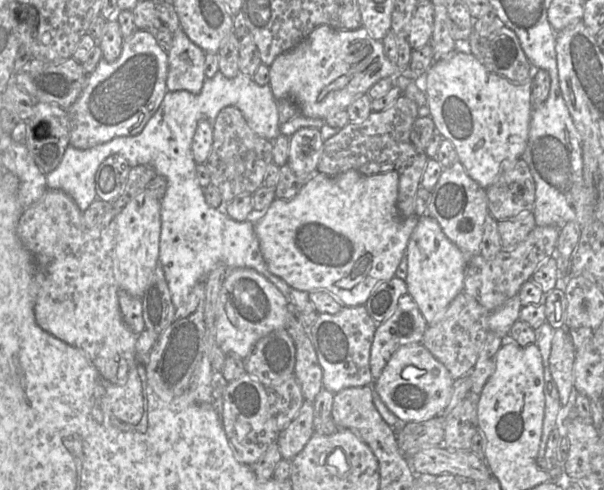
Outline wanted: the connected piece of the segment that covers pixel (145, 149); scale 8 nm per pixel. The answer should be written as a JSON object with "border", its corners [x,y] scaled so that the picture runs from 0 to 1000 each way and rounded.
{"border":[[[361,145],[351,159],[341,159],[336,178],[328,192],[318,192],[308,184],[278,186],[257,233],[248,241],[238,263],[227,276],[190,280],[180,290],[159,296],[147,304],[129,304],[114,296],[98,339],[83,353],[76,355],[78,380],[81,386],[98,386],[121,404],[129,422],[139,433],[151,414],[161,406],[157,359],[166,335],[180,318],[197,314],[204,318],[217,341],[228,337],[250,337],[260,357],[276,363],[278,382],[273,400],[267,408],[267,484],[265,484],[265,522],[263,531],[270,545],[275,571],[283,596],[288,624],[300,627],[310,614],[320,586],[336,571],[343,571],[346,557],[361,541],[373,539],[381,549],[414,547],[440,565],[450,576],[472,604],[480,620],[500,633],[513,616],[512,596],[492,592],[478,584],[470,571],[450,559],[435,527],[429,488],[422,476],[421,445],[407,451],[389,451],[381,445],[371,429],[346,420],[339,408],[336,382],[326,363],[323,329],[318,312],[318,290],[328,251],[334,243],[343,243],[351,259],[363,229],[376,218],[394,220],[404,237],[411,257],[430,280],[454,288],[464,273],[475,280],[485,276],[492,265],[503,259],[526,261],[535,288],[543,286],[558,273],[563,263],[546,259],[538,253],[538,243],[512,241],[497,229],[470,253],[462,251],[459,206],[450,190],[445,169],[427,173],[417,157],[394,149],[387,159],[374,159]]]}

